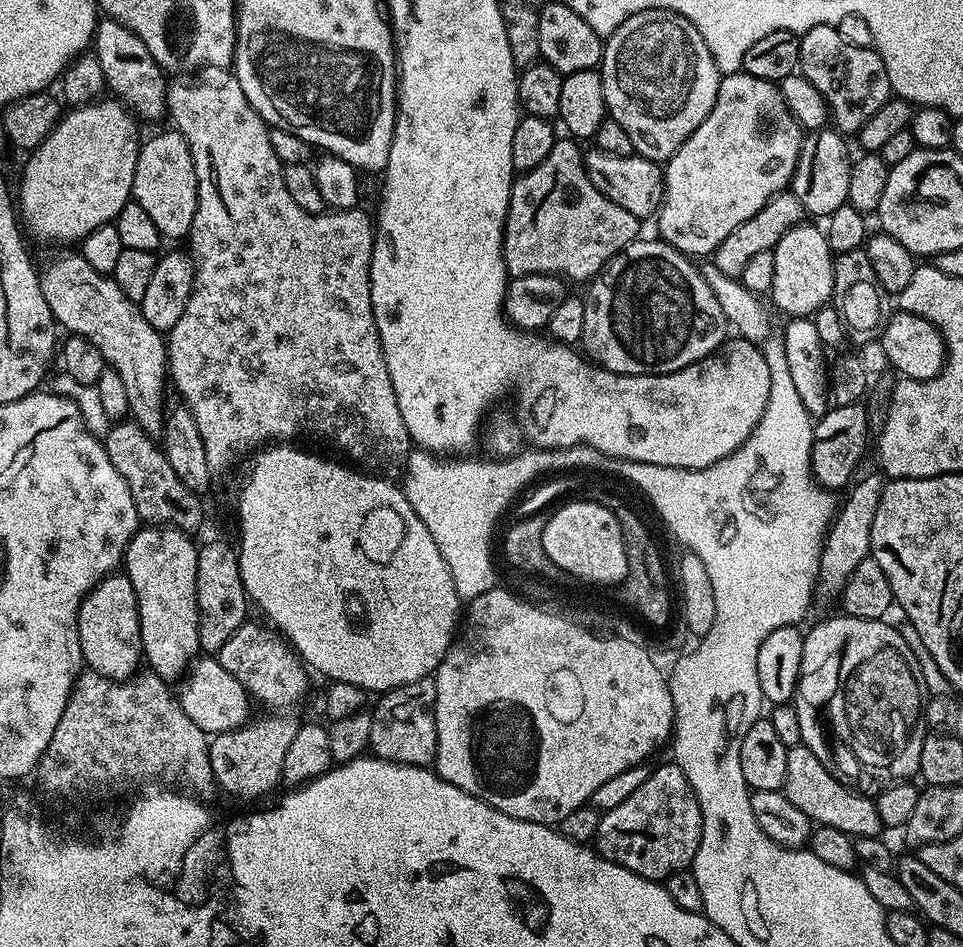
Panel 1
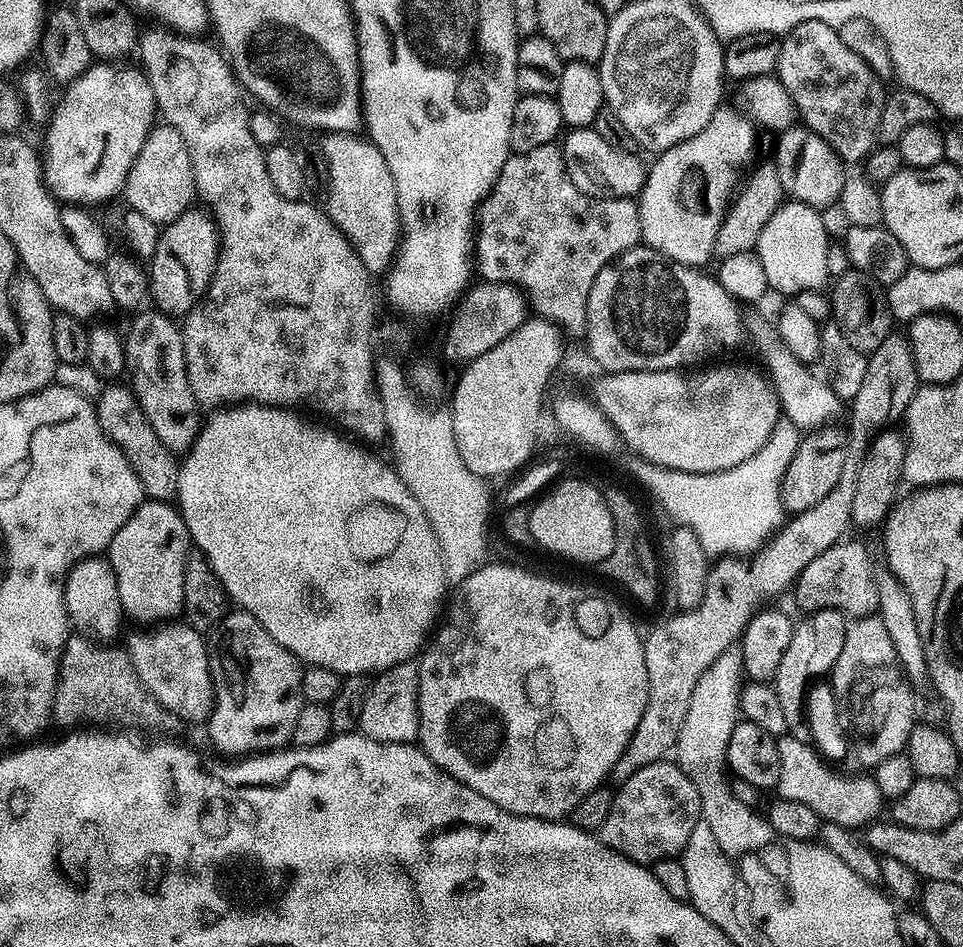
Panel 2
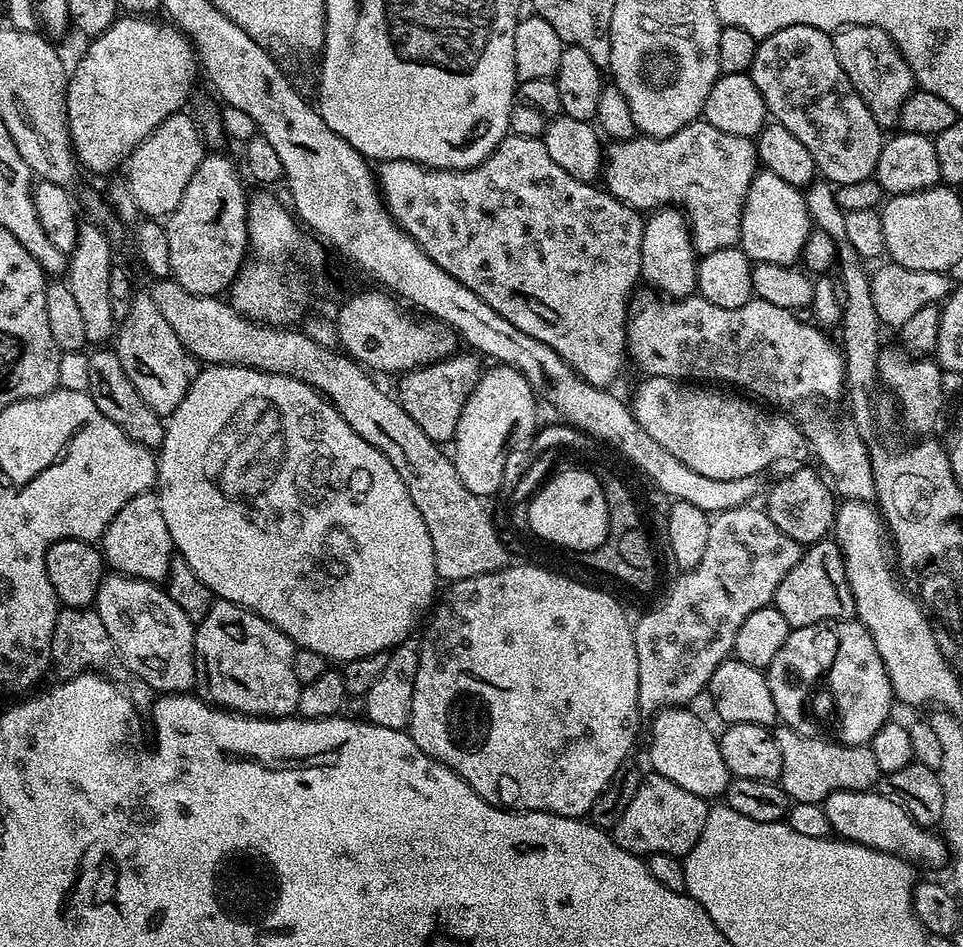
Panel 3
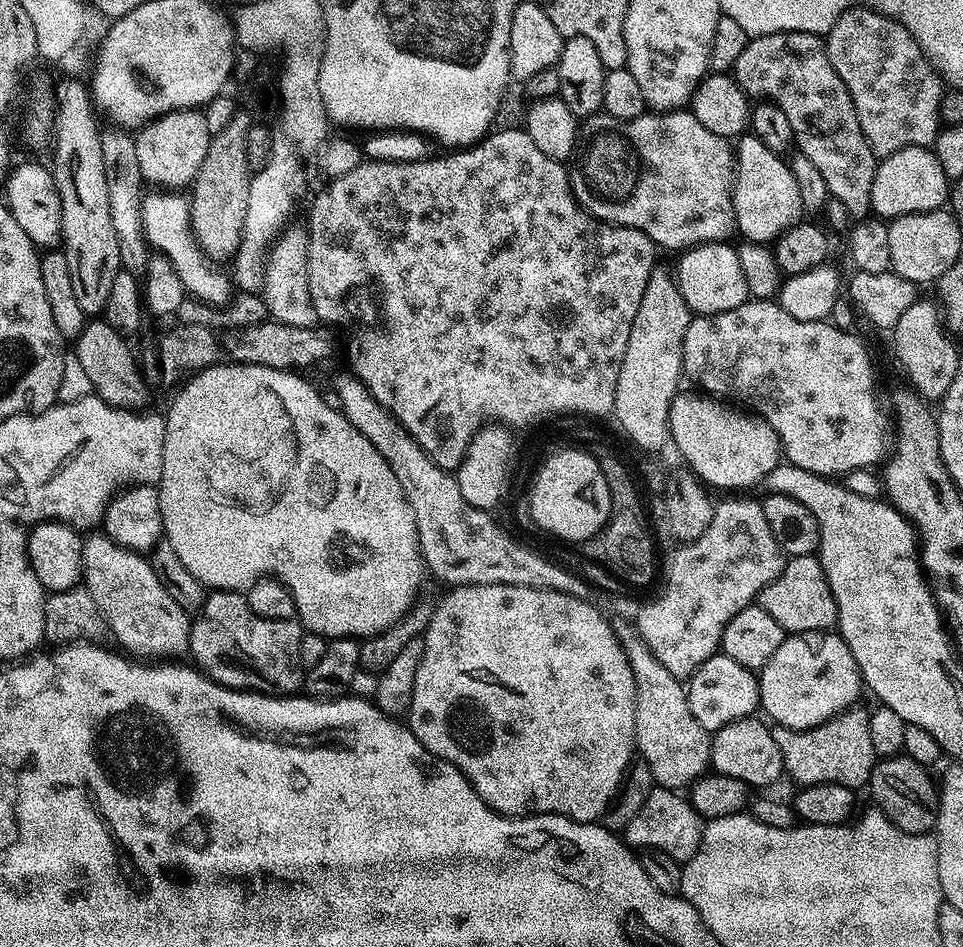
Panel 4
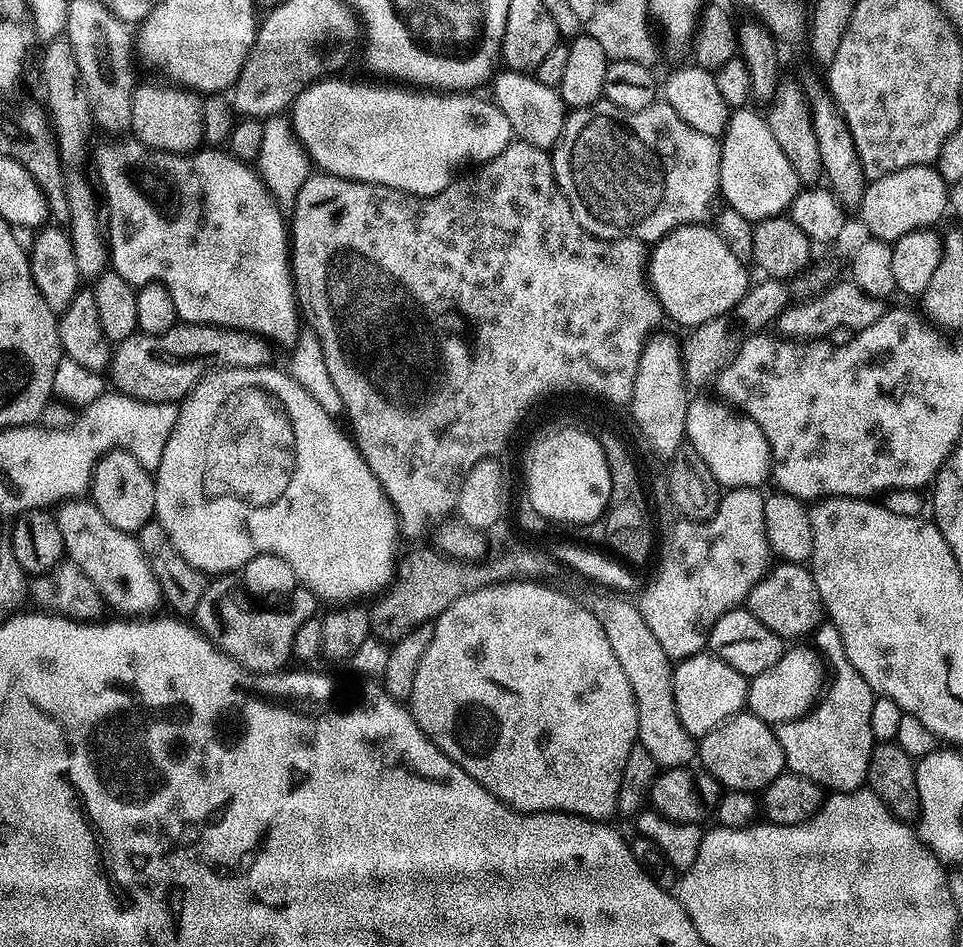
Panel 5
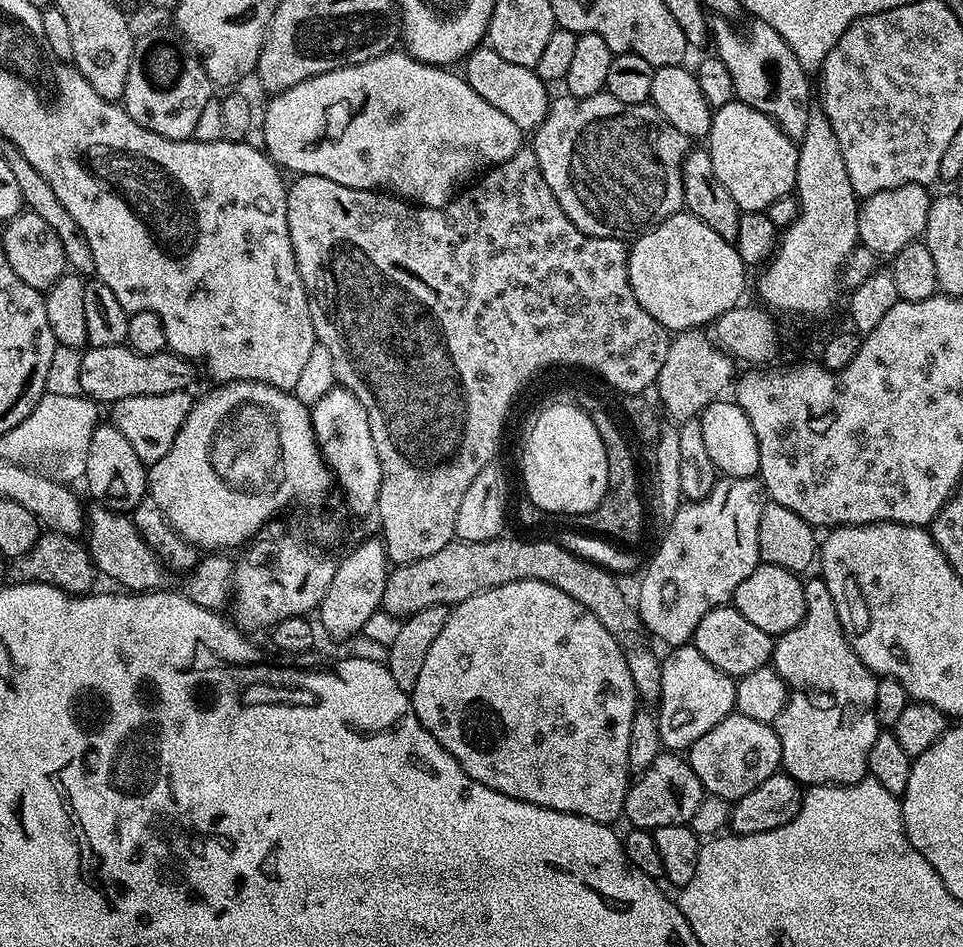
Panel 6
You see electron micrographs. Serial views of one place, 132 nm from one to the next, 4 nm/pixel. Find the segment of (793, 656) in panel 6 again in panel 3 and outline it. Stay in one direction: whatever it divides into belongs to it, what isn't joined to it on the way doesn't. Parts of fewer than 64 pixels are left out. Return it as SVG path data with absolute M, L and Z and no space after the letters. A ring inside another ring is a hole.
M793 728L775 729L778 750L782 754L782 774L778 781L789 801L801 804L823 805L824 799L838 790L875 789L882 773L874 759L871 747L862 744L845 744L832 740L816 740L815 735L799 736Z

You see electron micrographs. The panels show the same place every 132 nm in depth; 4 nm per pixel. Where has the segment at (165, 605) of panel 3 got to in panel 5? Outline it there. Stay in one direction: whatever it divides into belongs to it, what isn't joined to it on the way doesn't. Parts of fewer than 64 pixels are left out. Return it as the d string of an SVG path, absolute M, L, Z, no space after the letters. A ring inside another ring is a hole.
M77 498L70 501L63 501L55 511L58 528L62 533L67 559L79 566L84 574L94 584L105 605L112 611L124 618L148 618L153 615L156 607L161 607L162 597L158 578L154 578L154 570L150 570L150 562L146 562L146 554L142 554L142 546L138 546L133 533L118 530L106 521L102 512L96 504L86 498Z

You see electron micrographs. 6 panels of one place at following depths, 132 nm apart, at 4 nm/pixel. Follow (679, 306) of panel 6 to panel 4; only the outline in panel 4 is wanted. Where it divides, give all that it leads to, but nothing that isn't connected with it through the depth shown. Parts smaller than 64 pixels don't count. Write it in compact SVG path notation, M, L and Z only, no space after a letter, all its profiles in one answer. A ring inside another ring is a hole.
M728 242L719 244L697 244L683 253L680 266L676 269L682 298L693 313L716 316L726 310L742 306L750 298L742 265L738 260L736 248Z

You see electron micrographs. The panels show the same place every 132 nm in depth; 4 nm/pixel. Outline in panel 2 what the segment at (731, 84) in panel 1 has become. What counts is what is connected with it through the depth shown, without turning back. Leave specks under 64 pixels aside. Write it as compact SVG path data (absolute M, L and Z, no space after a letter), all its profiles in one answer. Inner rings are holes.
M721 106L710 122L694 138L683 140L655 157L647 169L644 188L641 190L640 238L647 247L654 249L665 260L686 268L703 269L708 259L713 259L714 238L718 238L720 224L730 203L730 195L737 185L736 171L744 164L744 155L752 148L754 126L748 118L733 107Z

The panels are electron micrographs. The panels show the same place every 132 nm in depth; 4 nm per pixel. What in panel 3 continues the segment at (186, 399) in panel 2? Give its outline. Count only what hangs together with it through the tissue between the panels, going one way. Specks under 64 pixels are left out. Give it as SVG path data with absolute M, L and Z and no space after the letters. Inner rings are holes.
M148 294L133 295L130 314L119 321L114 336L114 350L122 362L122 370L126 370L130 382L134 382L134 390L142 394L142 402L146 402L150 410L154 410L161 418L167 418L174 410L178 410L178 402L186 398L190 383L190 355Z

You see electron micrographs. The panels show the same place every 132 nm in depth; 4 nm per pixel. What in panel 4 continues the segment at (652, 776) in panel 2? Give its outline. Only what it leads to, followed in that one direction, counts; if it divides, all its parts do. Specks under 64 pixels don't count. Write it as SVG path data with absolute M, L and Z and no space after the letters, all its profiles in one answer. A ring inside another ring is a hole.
M653 786L648 795L639 801L636 813L628 820L622 831L622 839L629 848L639 850L653 848L666 850L670 858L681 862L695 854L704 833L705 821L694 810L691 799L687 795L670 788Z

